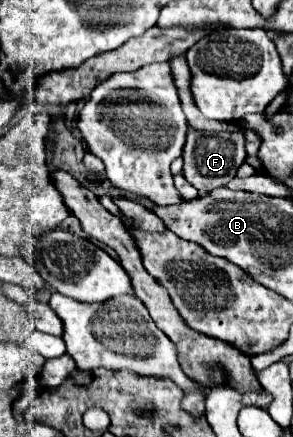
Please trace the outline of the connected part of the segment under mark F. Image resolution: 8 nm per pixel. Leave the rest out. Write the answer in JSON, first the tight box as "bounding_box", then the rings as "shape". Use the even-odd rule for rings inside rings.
{"bounding_box":[183,130,245,192],"shape":[[[189,130],[187,142],[183,148],[183,176],[199,190],[211,192],[219,186],[225,186],[229,180],[235,178],[237,168],[245,162],[245,138],[243,132],[221,132],[221,134],[205,134]]]}

